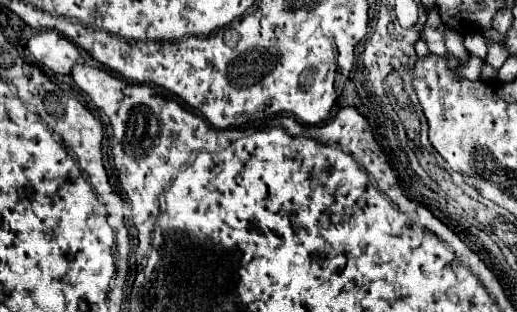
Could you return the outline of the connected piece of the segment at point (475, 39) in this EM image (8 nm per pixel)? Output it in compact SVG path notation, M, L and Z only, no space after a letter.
M481 33L465 35L465 47L471 55L477 55L481 59L485 59L485 55L487 55L487 39L481 37Z

